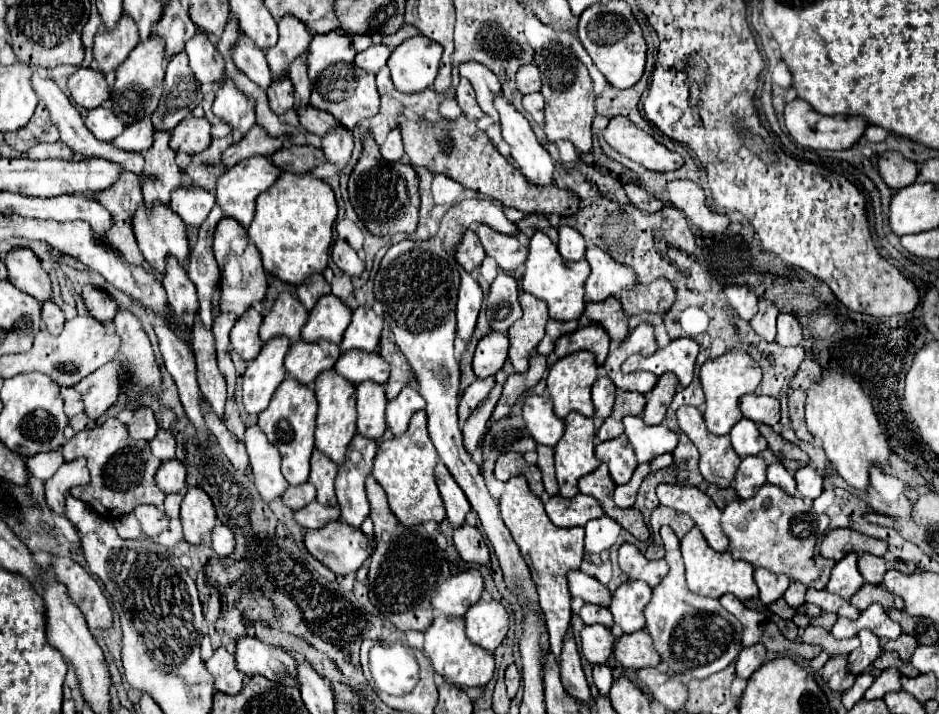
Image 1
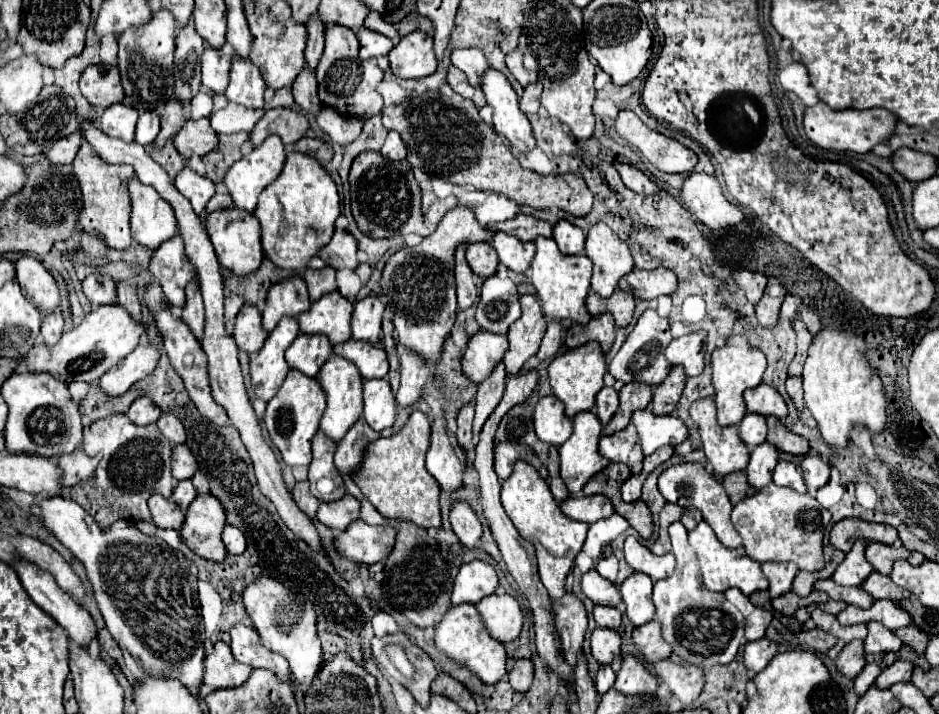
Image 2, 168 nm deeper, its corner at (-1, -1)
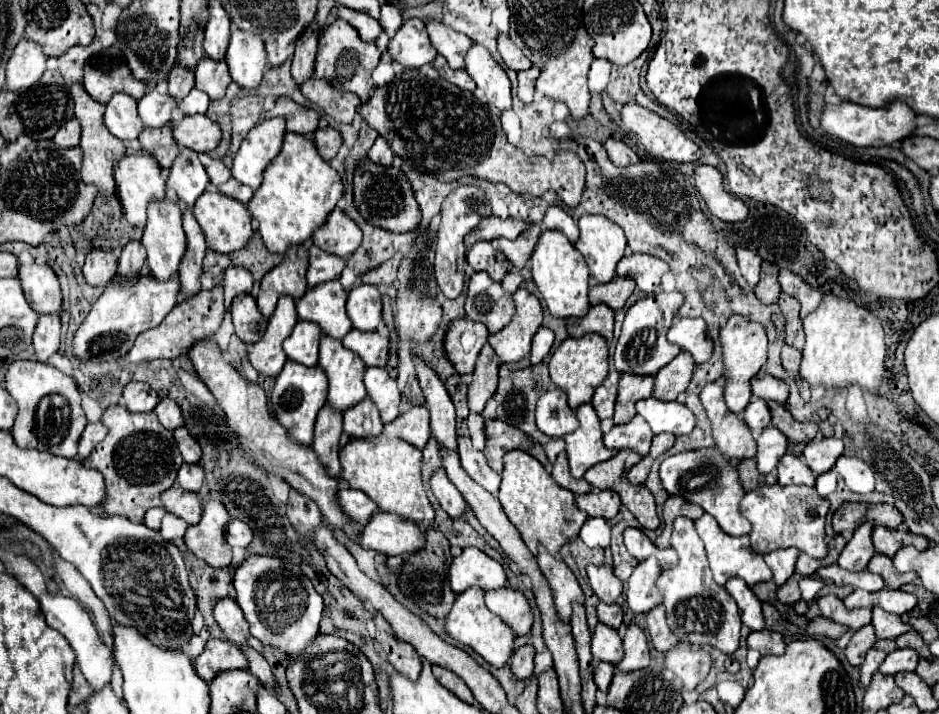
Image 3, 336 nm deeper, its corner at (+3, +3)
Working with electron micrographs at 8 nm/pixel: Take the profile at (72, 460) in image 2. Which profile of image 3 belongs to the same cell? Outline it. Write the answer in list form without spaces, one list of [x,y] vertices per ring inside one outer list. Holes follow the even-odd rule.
[[[98,422],[98,424],[88,424],[82,432],[82,438],[78,442],[78,454],[76,460],[84,460],[90,456],[90,452],[94,450],[94,446],[106,436],[106,428]]]

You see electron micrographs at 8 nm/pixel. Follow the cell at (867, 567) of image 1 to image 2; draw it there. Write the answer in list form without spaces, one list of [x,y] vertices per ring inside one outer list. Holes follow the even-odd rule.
[[[870,542],[866,546],[866,558],[878,570],[880,574],[890,574],[892,564],[900,558],[908,560],[912,552],[908,552],[904,546],[882,546],[880,542]]]

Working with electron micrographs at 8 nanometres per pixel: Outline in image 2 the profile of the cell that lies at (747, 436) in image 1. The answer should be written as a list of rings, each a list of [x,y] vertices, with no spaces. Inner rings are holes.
[[[746,414],[744,420],[740,422],[740,438],[748,446],[748,450],[766,442],[766,434],[768,434],[766,418],[762,418],[760,414]]]

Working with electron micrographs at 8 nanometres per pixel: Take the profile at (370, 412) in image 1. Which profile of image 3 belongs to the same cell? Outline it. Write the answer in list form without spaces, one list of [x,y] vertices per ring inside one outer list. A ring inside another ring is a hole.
[[[368,368],[364,374],[364,384],[368,398],[380,412],[382,422],[384,424],[392,422],[398,416],[398,404],[400,404],[400,390],[396,380],[388,376],[386,368]]]

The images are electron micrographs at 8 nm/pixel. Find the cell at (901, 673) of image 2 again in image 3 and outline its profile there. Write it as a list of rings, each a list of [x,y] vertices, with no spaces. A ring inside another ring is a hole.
[[[902,648],[902,650],[894,650],[892,654],[888,654],[878,670],[886,676],[894,676],[898,672],[914,672],[916,664],[918,664],[916,650]]]

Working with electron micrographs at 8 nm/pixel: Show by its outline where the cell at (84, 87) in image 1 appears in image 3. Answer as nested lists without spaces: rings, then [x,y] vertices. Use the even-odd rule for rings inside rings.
[[[116,46],[102,50],[98,56],[86,62],[82,86],[94,100],[102,104],[106,104],[116,92],[130,94],[136,100],[140,100],[146,92],[142,82],[134,82],[134,78],[130,78],[130,70],[126,70],[122,52]]]

